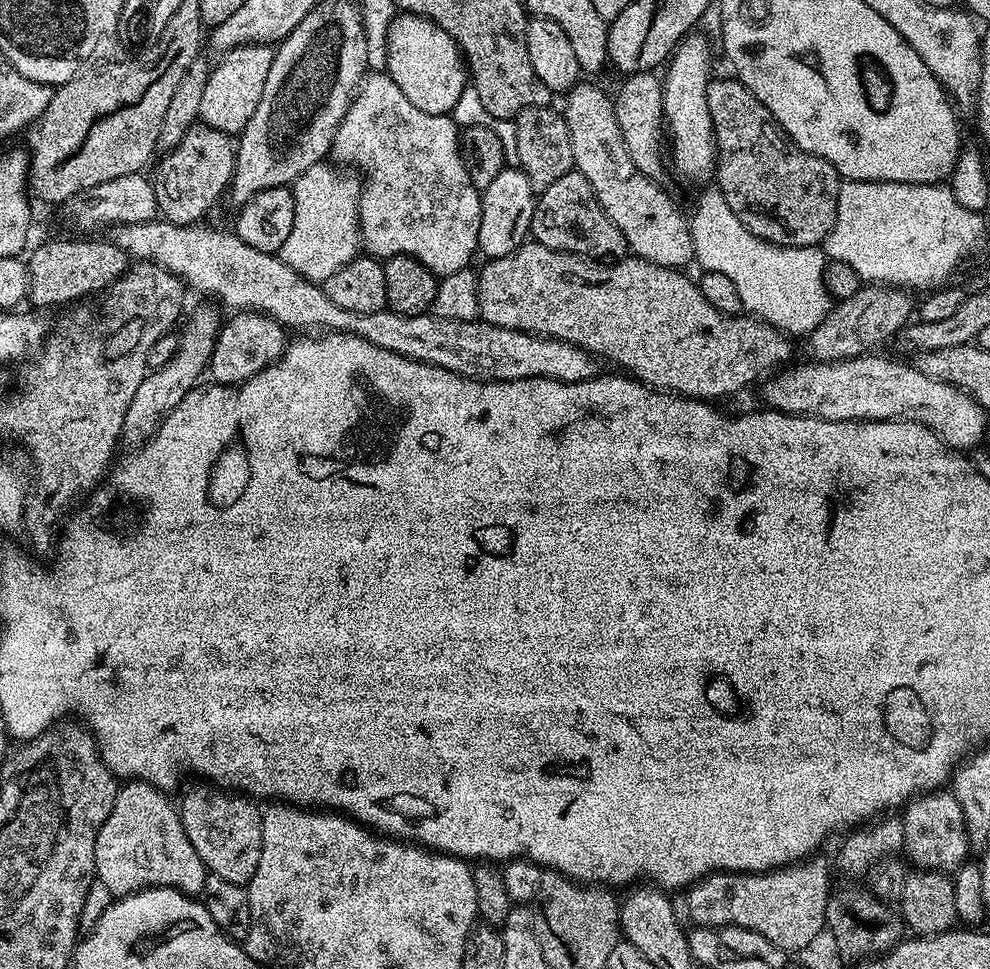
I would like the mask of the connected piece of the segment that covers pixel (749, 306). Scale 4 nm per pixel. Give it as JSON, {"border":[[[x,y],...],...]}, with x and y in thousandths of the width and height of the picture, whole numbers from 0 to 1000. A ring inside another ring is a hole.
{"border":[[[768,247],[768,305],[756,305],[756,293],[752,293],[747,304],[753,321],[795,346],[816,346],[842,316],[833,295],[835,269],[833,259],[827,255],[788,255]]]}

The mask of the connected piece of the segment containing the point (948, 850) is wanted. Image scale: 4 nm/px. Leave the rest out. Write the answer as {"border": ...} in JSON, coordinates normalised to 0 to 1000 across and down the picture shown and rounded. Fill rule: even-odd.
{"border":[[[938,815],[926,820],[918,826],[912,835],[911,845],[913,847],[912,878],[917,879],[926,897],[964,902],[970,897],[972,889],[979,884],[977,883],[980,877],[978,858],[974,856],[972,832],[968,832],[965,817]]]}

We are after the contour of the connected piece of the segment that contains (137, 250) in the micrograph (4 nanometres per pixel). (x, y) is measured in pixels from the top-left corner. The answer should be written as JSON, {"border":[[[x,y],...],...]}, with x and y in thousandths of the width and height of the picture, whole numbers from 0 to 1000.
{"border":[[[165,225],[142,231],[123,231],[116,236],[115,251],[138,269],[155,270],[169,281],[175,281],[191,298],[199,297],[223,310],[218,312],[227,319],[265,322],[291,341],[311,338],[307,341],[353,343],[416,372],[441,376],[464,388],[483,392],[526,392],[546,388],[568,394],[588,394],[603,387],[603,368],[584,355],[562,351],[558,347],[490,334],[484,328],[452,330],[435,324],[404,326],[395,320],[374,324],[345,320],[345,316],[333,312],[322,292],[302,285],[282,263],[248,254],[237,238],[213,239],[202,234],[206,233],[172,231]]]}

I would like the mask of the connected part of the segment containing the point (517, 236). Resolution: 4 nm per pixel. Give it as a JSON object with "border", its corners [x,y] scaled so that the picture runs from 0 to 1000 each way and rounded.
{"border":[[[511,171],[487,196],[485,212],[487,213],[487,229],[483,233],[484,259],[490,260],[490,265],[510,264],[524,256],[534,247],[537,237],[537,226],[543,202],[535,192],[535,184],[525,176],[524,172]]]}

